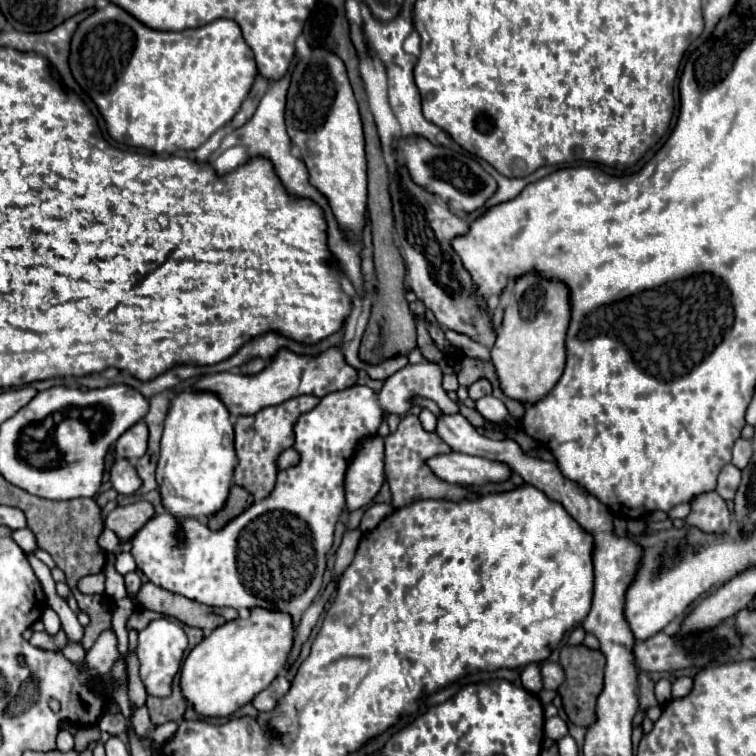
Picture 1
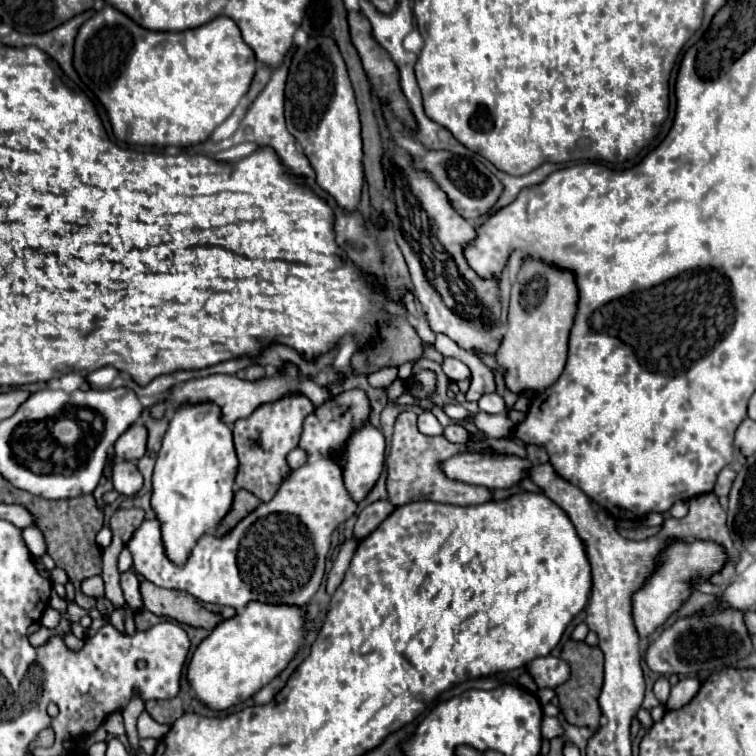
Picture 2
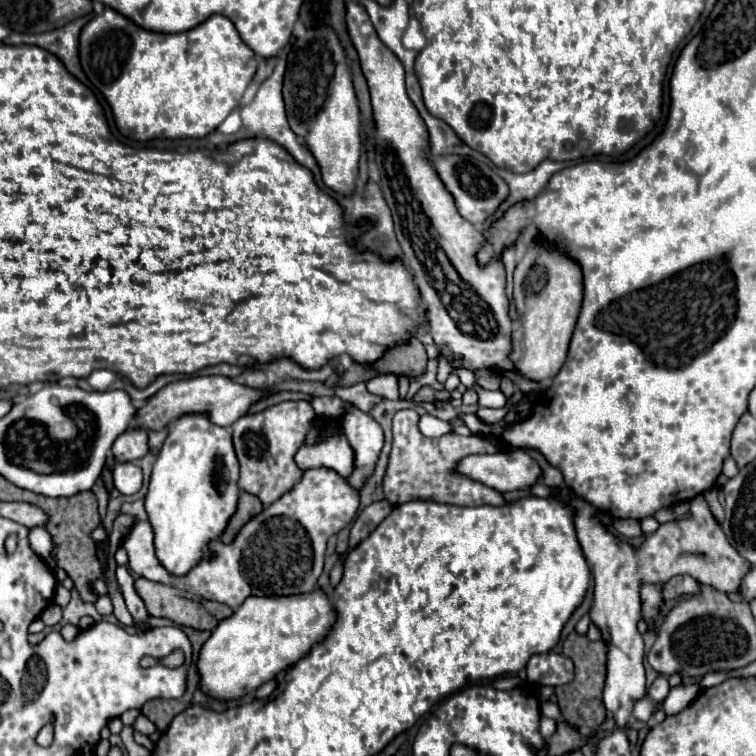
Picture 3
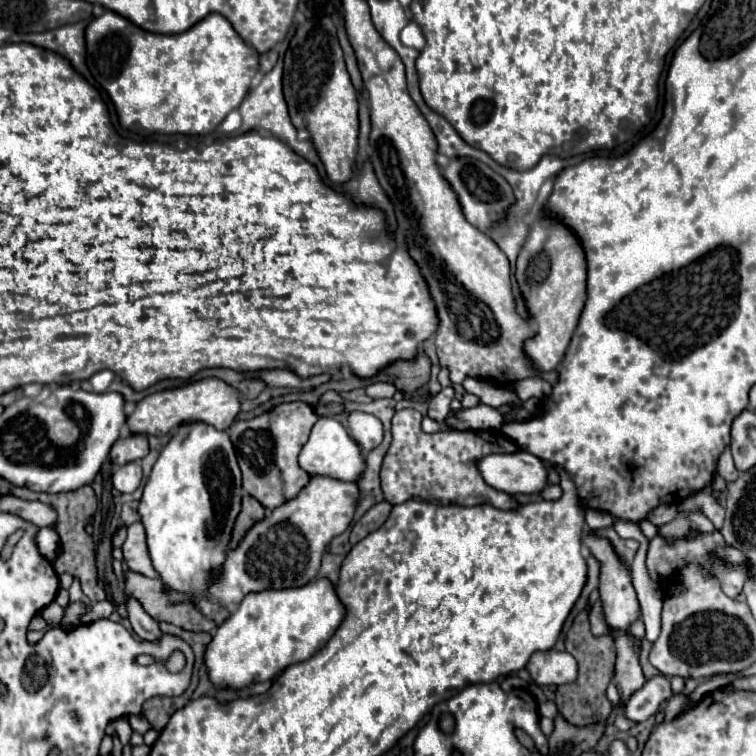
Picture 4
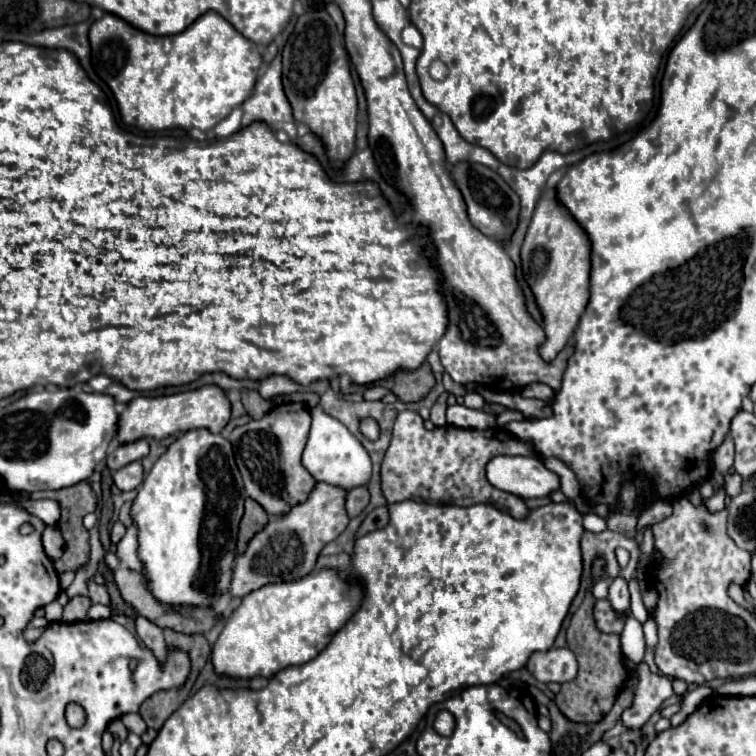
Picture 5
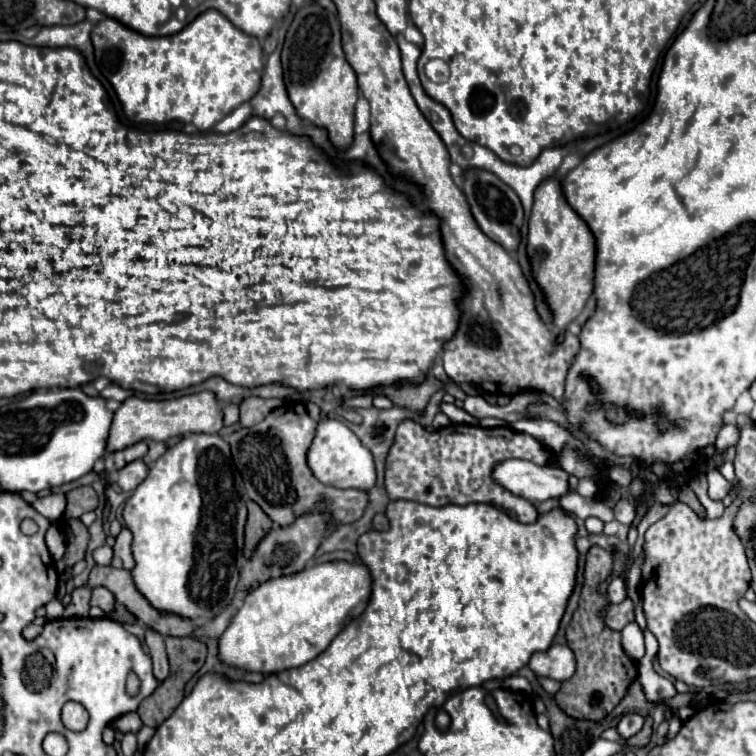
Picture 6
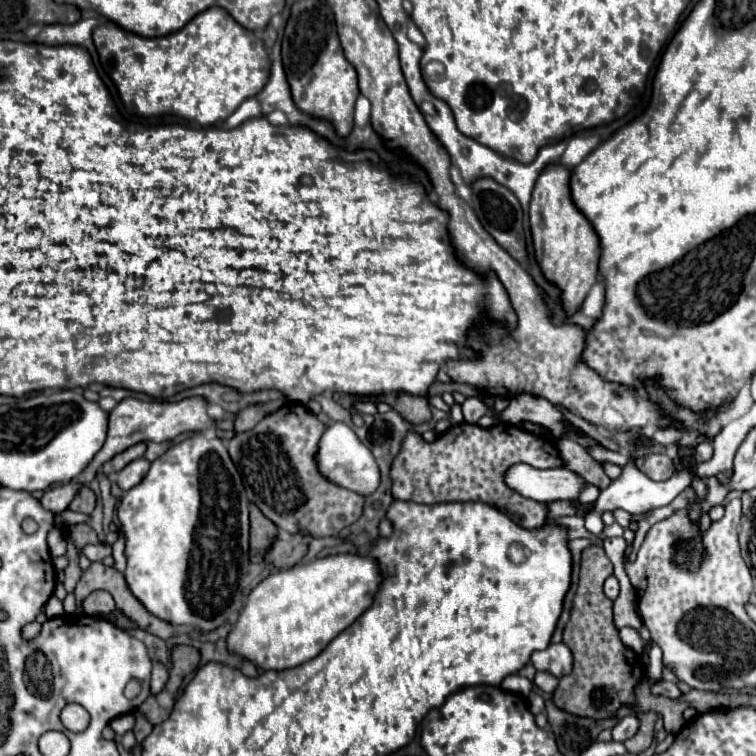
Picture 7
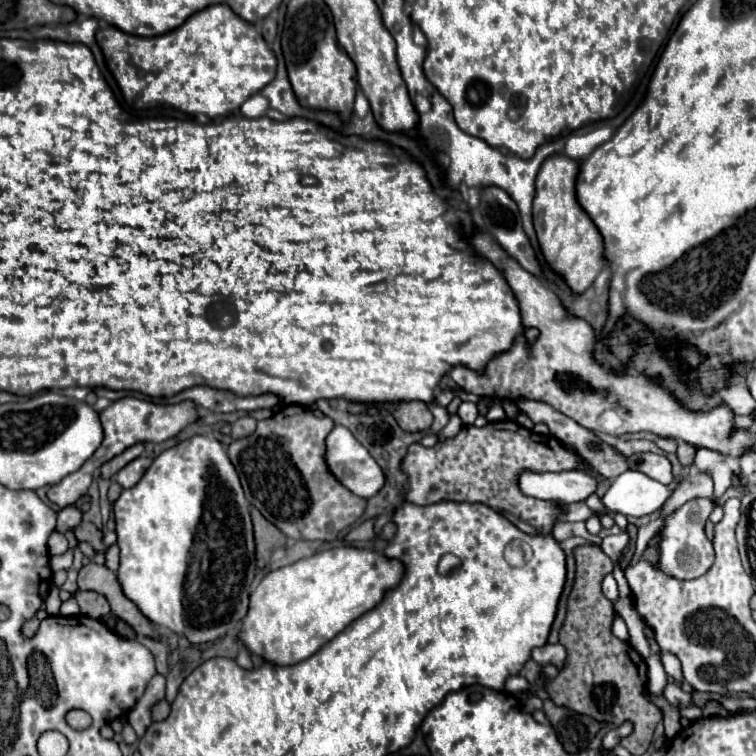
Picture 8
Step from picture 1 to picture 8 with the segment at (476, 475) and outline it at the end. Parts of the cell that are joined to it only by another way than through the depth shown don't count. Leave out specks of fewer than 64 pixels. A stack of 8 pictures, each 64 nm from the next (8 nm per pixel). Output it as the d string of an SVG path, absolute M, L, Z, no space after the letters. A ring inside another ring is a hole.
M524 470L518 476L518 486L526 496L570 504L582 502L592 492L596 492L596 478L592 478L582 470L568 470L568 472Z

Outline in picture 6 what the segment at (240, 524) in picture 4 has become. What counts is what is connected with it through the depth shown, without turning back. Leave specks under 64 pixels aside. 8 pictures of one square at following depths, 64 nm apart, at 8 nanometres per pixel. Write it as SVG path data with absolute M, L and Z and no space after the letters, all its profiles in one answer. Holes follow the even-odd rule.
M248 500L248 520L246 520L246 526L244 526L244 556L250 558L256 542L272 528L272 520L264 514L264 510Z

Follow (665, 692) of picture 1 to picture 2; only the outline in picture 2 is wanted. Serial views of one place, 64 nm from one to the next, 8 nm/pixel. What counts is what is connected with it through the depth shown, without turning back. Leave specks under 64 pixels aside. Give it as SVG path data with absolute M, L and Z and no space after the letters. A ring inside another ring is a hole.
M658 678L656 680L656 684L654 684L654 694L656 694L656 698L662 702L662 704L666 704L668 702L668 696L670 696L670 682L668 682L668 678Z

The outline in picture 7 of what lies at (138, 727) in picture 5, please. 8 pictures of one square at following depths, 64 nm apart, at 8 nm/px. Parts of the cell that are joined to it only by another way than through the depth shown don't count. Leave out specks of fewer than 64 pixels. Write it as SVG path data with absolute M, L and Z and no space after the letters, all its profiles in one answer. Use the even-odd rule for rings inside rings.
M124 714L124 716L118 716L118 718L114 718L112 722L110 722L110 726L112 726L112 730L116 732L116 734L126 734L128 730L132 730L134 728L134 724L136 724L136 718L134 718L134 714Z

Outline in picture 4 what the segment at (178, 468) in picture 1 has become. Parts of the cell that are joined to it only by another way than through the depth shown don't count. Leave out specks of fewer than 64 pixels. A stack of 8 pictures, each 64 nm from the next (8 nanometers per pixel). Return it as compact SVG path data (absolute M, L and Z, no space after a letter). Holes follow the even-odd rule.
M204 422L180 424L174 430L170 442L160 452L150 472L150 478L144 486L144 494L138 508L142 516L142 524L146 528L148 552L150 552L152 564L158 570L160 580L168 588L180 590L180 592L190 592L190 590L196 590L200 594L206 592L206 586L210 584L212 578L216 578L224 562L230 532L240 512L242 496L244 494L240 484L240 468L238 468L234 446L230 442L228 432L216 430Z

